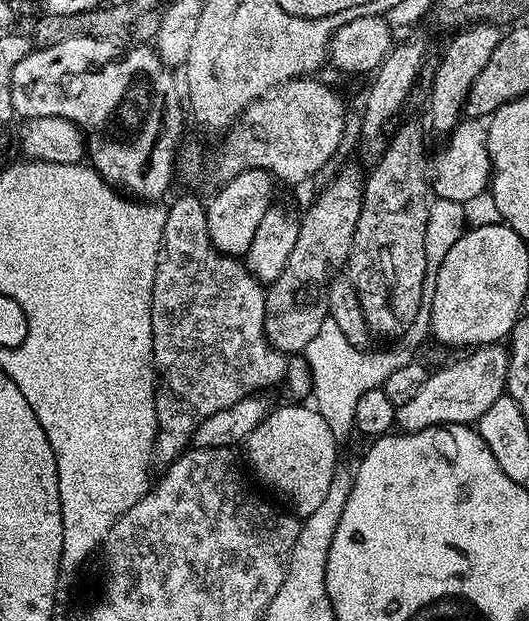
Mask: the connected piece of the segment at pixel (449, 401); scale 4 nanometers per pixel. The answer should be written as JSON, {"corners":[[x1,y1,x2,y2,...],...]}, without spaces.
{"corners":[[486,343,484,347,479,347,468,352,466,359,459,359,447,367,434,370,423,385,423,389,412,401,407,401,407,405,397,408,396,426,402,432,410,433,422,431,428,427,443,427,447,423,468,423,476,424,477,420,499,401,499,397,506,394,505,378,509,372,509,352,501,343]]}

